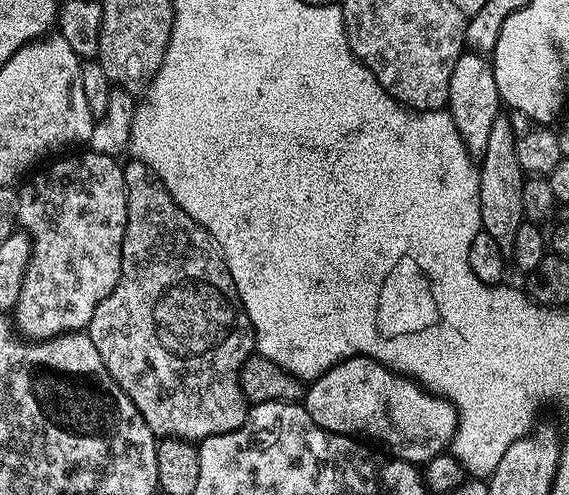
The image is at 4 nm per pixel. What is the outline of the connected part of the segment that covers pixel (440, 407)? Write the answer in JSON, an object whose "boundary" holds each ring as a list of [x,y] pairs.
{"boundary":[[[352,356],[350,360],[339,361],[334,368],[324,372],[318,380],[312,381],[306,387],[303,403],[307,414],[311,414],[314,422],[323,430],[337,432],[340,436],[360,438],[374,445],[382,444],[377,446],[386,453],[418,466],[424,466],[431,458],[442,455],[452,445],[457,429],[457,411],[453,404],[444,400],[442,396],[426,392],[416,380],[392,372],[390,368],[375,362],[370,356]]]}

